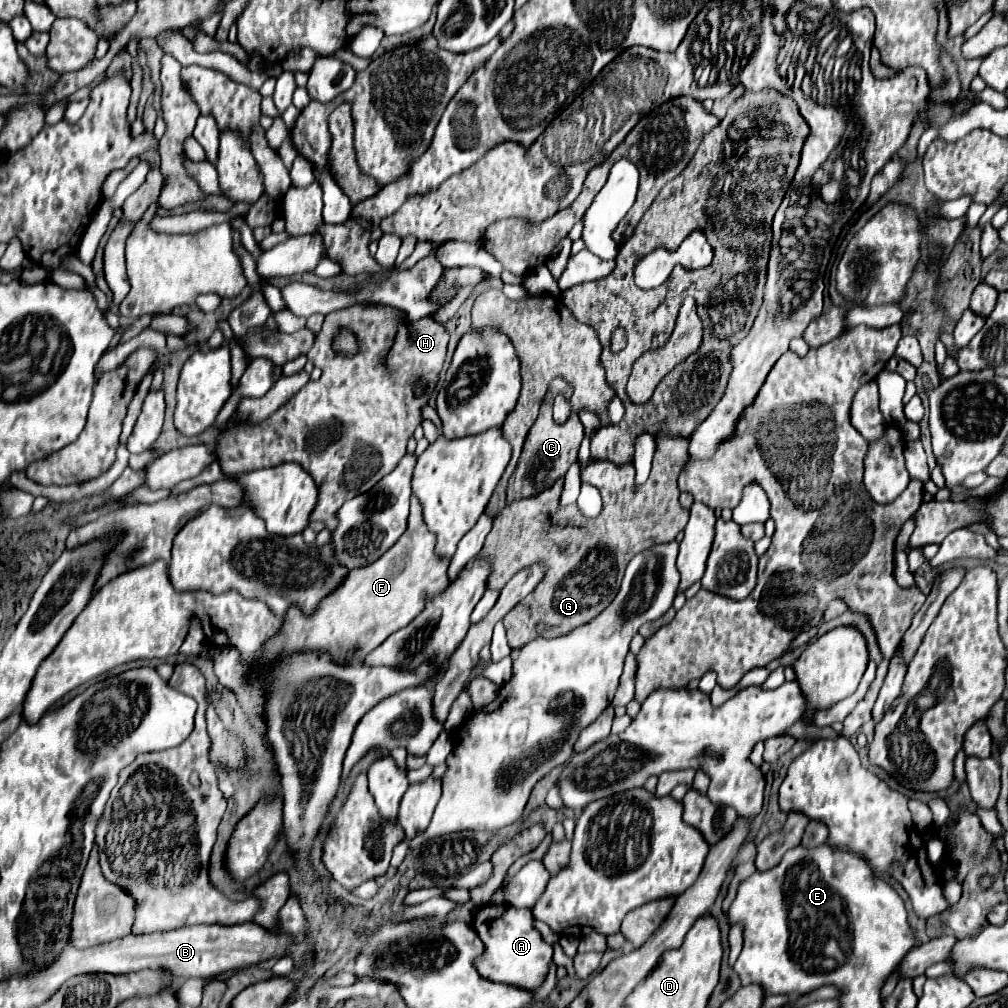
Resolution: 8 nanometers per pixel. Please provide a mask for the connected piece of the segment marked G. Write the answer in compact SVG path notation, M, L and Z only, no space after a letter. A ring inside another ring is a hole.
M656 435L656 455L652 461L652 473L644 485L638 485L634 481L634 465L624 463L616 465L612 461L594 461L586 469L582 469L582 481L592 483L596 489L600 489L604 507L602 513L596 519L584 517L576 503L574 505L560 505L560 493L564 487L564 477L556 479L556 483L528 499L512 501L508 503L496 517L494 517L494 527L490 535L486 537L486 543L482 551L478 553L480 559L490 559L492 563L492 575L488 579L488 587L502 587L518 569L524 569L532 563L546 563L548 573L542 579L542 583L526 597L522 599L510 615L504 617L504 627L506 627L506 637L508 643L514 649L524 647L532 639L544 637L544 639L554 639L556 635L568 635L572 629L592 621L598 617L606 605L612 603L614 599L614 589L618 591L618 581L624 575L624 569L628 561L634 557L634 553L640 553L644 545L656 545L656 543L670 543L676 539L678 531L682 531L688 523L688 511L680 507L678 503L678 475L686 467L686 447L688 439L674 439L672 435Z

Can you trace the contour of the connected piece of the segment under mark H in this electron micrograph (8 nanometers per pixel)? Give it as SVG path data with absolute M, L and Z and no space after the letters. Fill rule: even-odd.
M350 307L326 315L320 335L316 337L307 358L322 369L318 381L308 381L298 393L292 395L278 411L260 423L228 423L216 437L216 451L220 457L222 471L228 477L238 477L254 469L262 469L294 461L310 473L318 485L320 501L312 513L312 519L324 521L330 531L338 525L338 509L354 495L370 491L378 481L388 475L406 453L408 439L414 429L422 423L422 407L430 401L436 391L438 377L446 359L448 331L434 317L424 317L410 323L404 311L390 307ZM350 329L358 339L358 353L346 357L332 349L332 339L342 331Z

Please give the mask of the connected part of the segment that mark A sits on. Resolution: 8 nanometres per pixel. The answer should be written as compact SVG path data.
M506 903L484 905L474 913L474 931L484 943L484 953L474 959L474 967L484 979L526 991L536 991L544 983L554 951L534 927L530 909L516 909Z

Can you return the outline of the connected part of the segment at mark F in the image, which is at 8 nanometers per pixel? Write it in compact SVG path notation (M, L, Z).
M412 495L408 529L398 543L390 547L378 561L352 569L340 589L328 595L312 617L302 615L298 607L290 607L282 623L282 631L264 647L264 659L276 659L284 651L292 653L300 649L318 649L328 651L336 661L344 661L346 653L352 649L354 659L364 661L364 657L384 643L388 635L406 627L422 611L426 599L432 599L448 587L450 559L438 557L438 553L432 551L434 547L436 539L422 519L418 499Z

